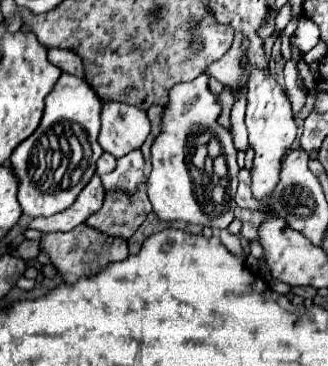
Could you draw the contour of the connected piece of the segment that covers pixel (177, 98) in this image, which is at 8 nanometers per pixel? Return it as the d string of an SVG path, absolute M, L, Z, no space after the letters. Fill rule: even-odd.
M207 73L199 75L197 79L193 79L189 83L179 83L171 89L171 99L165 107L165 117L163 117L163 131L151 147L153 171L147 179L147 195L149 195L149 201L153 205L153 211L157 213L157 217L161 221L185 221L185 223L195 223L195 225L213 227L213 229L225 229L233 221L233 217L235 217L233 211L237 207L235 201L233 201L235 187L237 187L237 171L239 171L237 149L233 147L231 133L217 123L219 111L221 111L221 107L217 105L217 97L209 91ZM205 131L211 131L221 141L221 149L223 149L223 155L227 159L229 177L231 177L227 195L223 199L223 205L211 207L209 211L205 207L195 207L193 181L189 177L189 169L187 169L187 161L185 161L189 139L193 135L205 133Z

